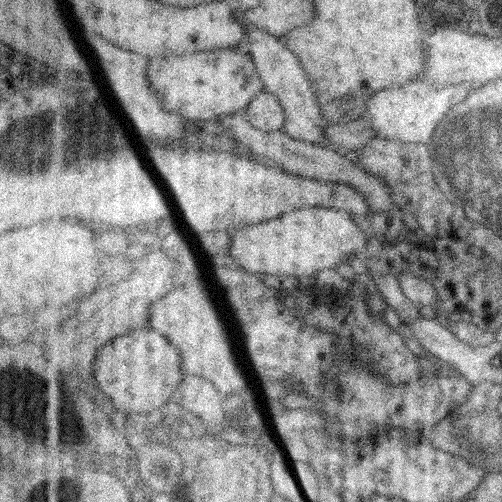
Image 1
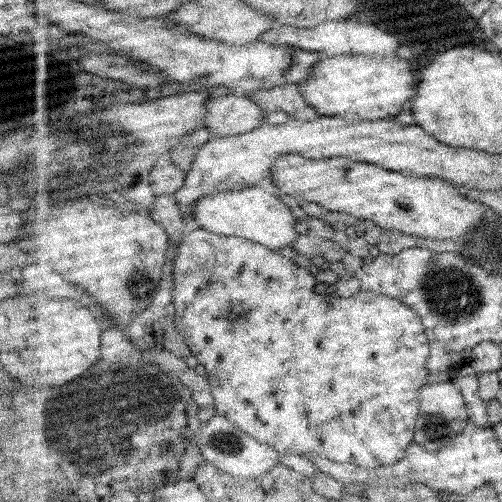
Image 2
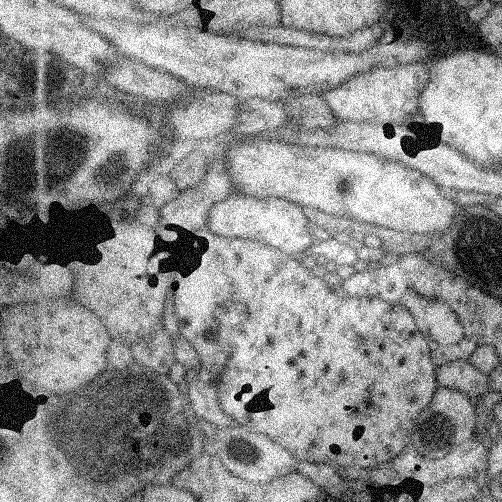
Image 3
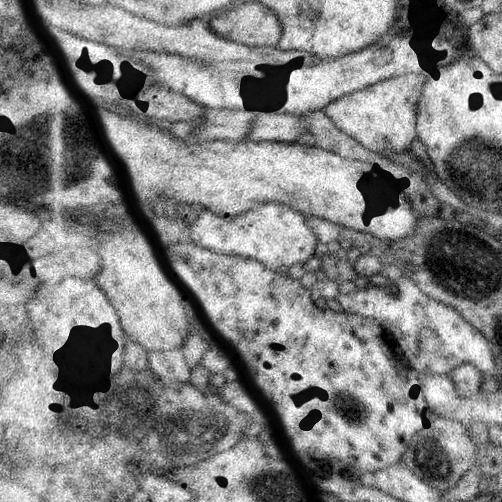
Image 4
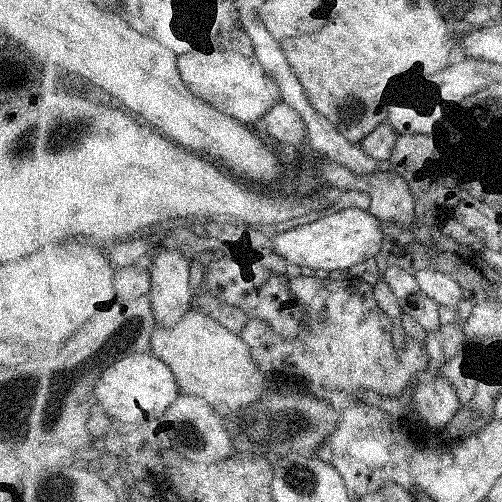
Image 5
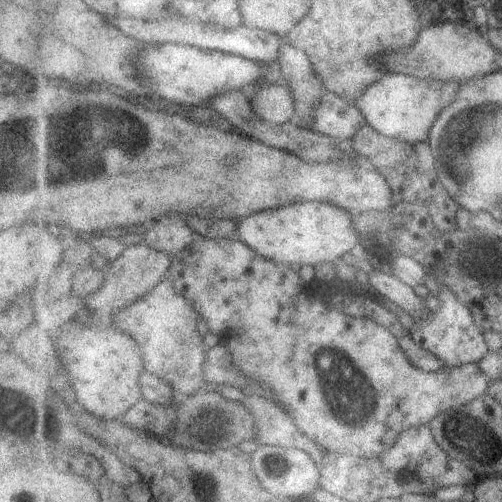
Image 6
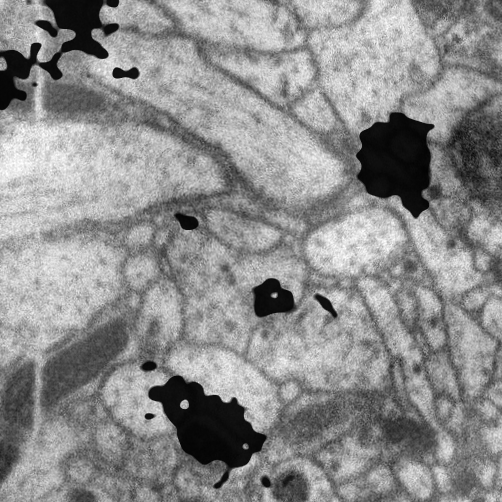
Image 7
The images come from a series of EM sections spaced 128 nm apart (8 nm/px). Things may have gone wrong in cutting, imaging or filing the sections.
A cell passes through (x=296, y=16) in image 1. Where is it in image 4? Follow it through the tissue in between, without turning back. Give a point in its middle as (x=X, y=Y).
(x=252, y=23)

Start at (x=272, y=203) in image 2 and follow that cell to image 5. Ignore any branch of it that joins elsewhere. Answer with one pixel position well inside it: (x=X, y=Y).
(x=344, y=239)

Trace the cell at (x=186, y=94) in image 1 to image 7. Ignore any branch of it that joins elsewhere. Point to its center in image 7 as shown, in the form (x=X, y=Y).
(x=280, y=79)

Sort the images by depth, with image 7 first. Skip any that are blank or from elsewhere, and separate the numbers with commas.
7, 5, 1, 6, 4, 3, 2

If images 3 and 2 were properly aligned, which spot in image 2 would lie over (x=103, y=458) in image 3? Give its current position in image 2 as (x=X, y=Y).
(x=103, y=458)

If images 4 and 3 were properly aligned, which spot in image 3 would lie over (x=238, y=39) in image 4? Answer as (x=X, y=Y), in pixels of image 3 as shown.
(x=245, y=20)

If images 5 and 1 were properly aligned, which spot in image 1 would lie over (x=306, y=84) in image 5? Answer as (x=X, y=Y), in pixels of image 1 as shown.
(x=307, y=78)

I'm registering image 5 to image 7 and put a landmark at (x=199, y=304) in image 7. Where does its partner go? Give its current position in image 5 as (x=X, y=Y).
(x=204, y=294)

